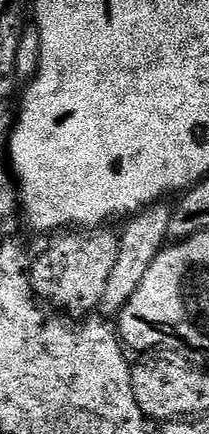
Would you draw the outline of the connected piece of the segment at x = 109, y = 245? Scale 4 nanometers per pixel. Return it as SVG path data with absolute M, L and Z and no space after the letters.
M101 226L91 230L68 230L57 235L57 240L30 264L32 290L37 297L72 318L95 313L102 302L106 282L114 271L114 262L118 262L120 238L115 231L108 230Z

